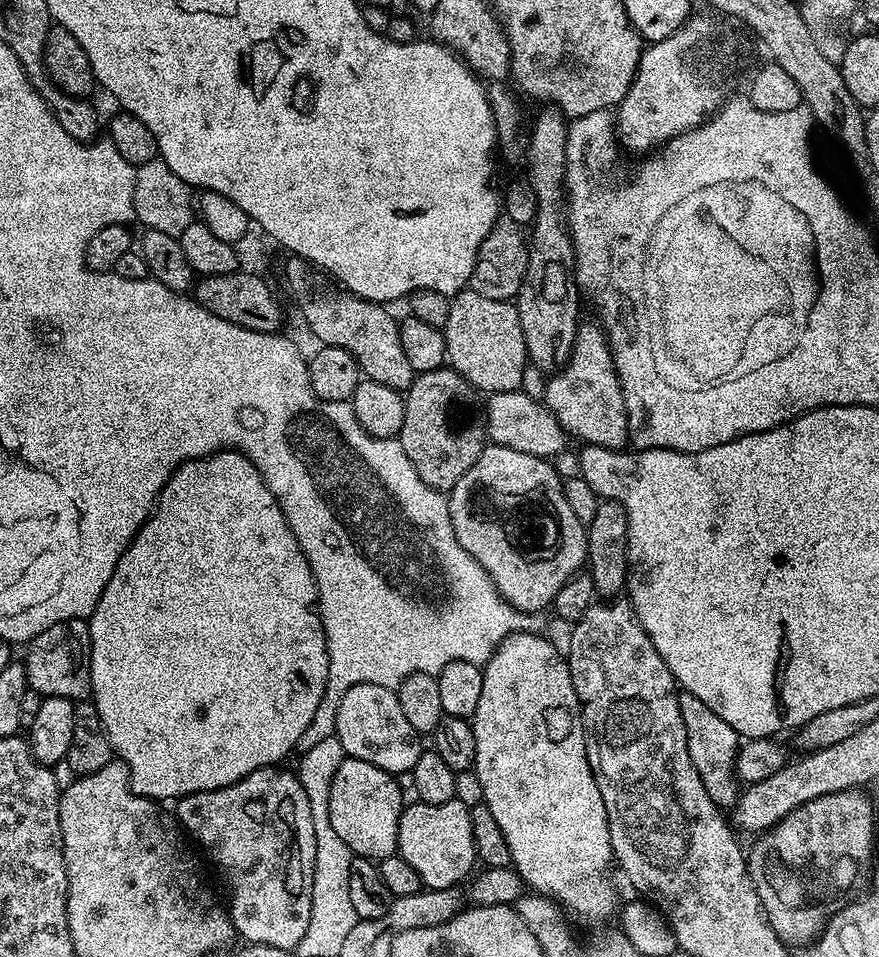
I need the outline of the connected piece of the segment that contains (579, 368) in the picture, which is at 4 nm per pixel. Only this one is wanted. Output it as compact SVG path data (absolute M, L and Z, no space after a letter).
M581 323L576 329L576 341L568 361L555 374L547 377L548 385L544 388L543 403L552 411L554 418L564 428L569 437L577 436L584 444L597 444L603 448L623 449L629 443L628 415L624 405L624 393L620 390L620 379L612 361L612 351L608 337L604 335L599 323Z

